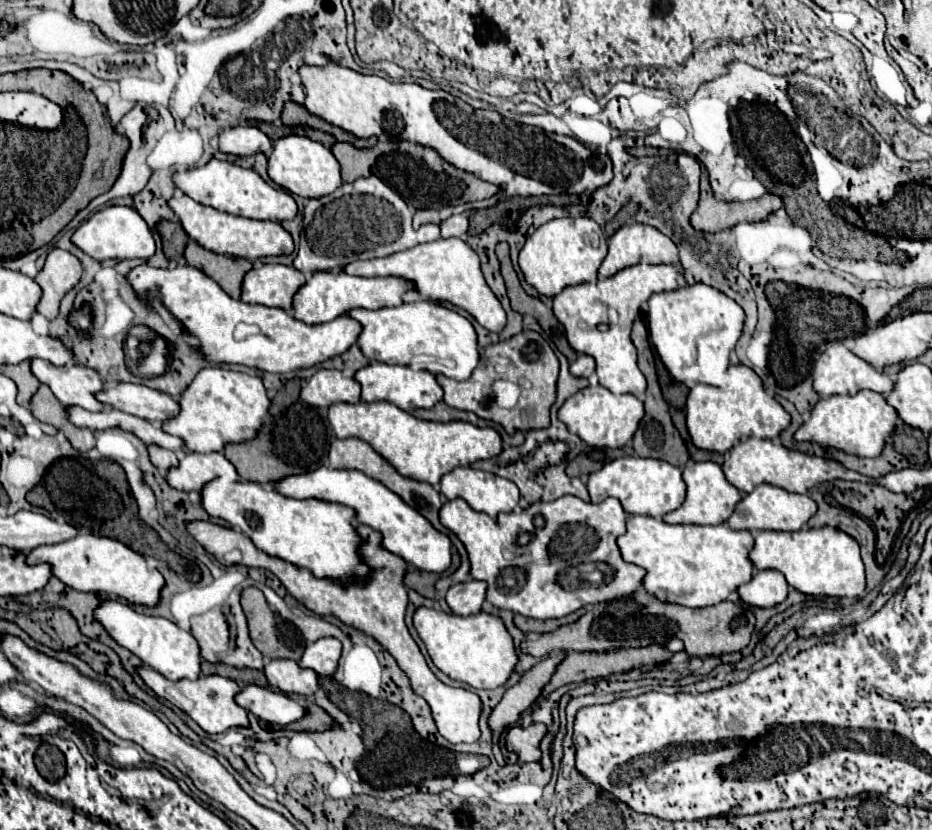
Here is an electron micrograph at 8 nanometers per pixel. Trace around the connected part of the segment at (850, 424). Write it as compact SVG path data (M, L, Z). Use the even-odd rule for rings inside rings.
M860 390L854 396L828 396L818 400L810 420L796 430L794 440L814 442L860 458L874 458L882 452L884 440L892 434L896 418L898 418L896 410L888 406L888 402L872 390Z

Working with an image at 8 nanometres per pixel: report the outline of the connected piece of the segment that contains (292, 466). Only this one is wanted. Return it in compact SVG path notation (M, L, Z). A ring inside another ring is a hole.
M296 402L280 414L266 416L256 438L240 444L228 444L224 456L234 464L238 476L250 482L272 482L290 474L302 474L328 462L328 420L318 408Z

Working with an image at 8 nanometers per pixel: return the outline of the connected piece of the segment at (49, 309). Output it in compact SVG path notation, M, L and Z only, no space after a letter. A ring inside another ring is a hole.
M60 248L50 250L44 268L34 278L36 284L42 288L42 298L36 306L36 312L46 316L48 320L54 320L62 296L78 284L80 276L82 276L82 266L76 256Z

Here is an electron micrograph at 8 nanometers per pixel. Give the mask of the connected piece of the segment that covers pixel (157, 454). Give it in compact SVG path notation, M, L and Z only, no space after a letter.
M148 446L148 456L150 456L150 462L164 474L170 466L176 466L178 464L178 458L172 450L166 450L166 448L160 448L160 446Z

